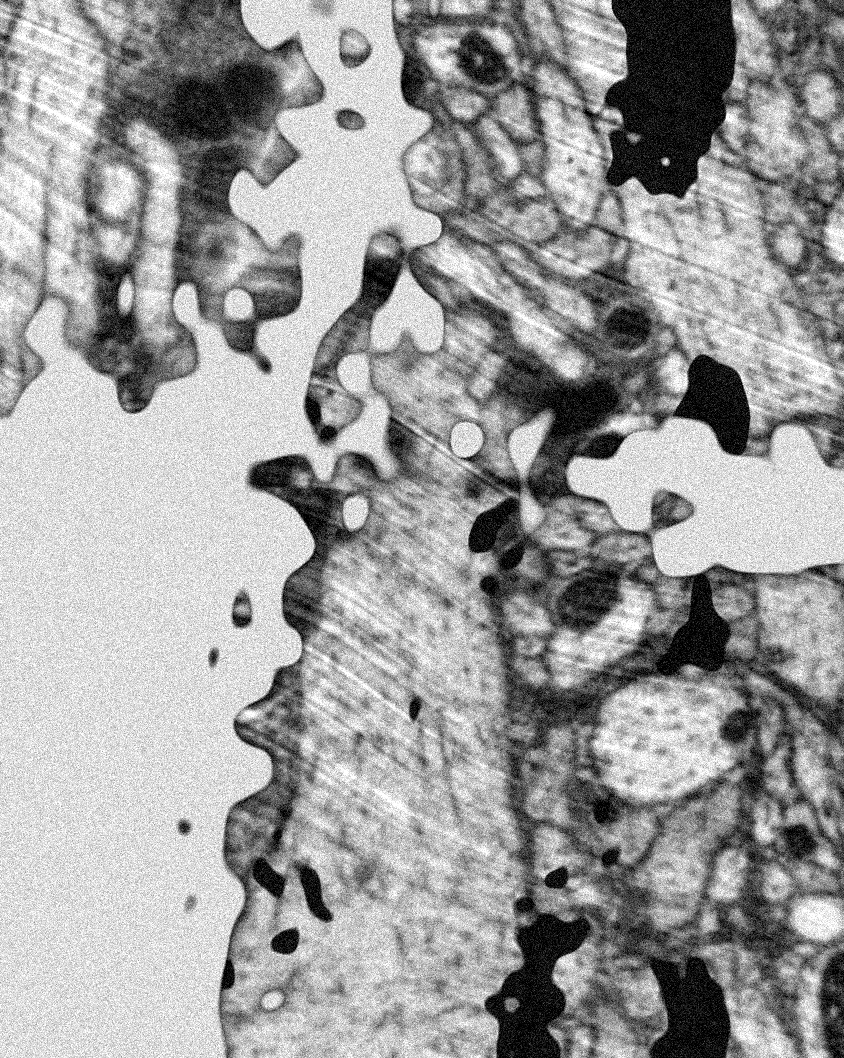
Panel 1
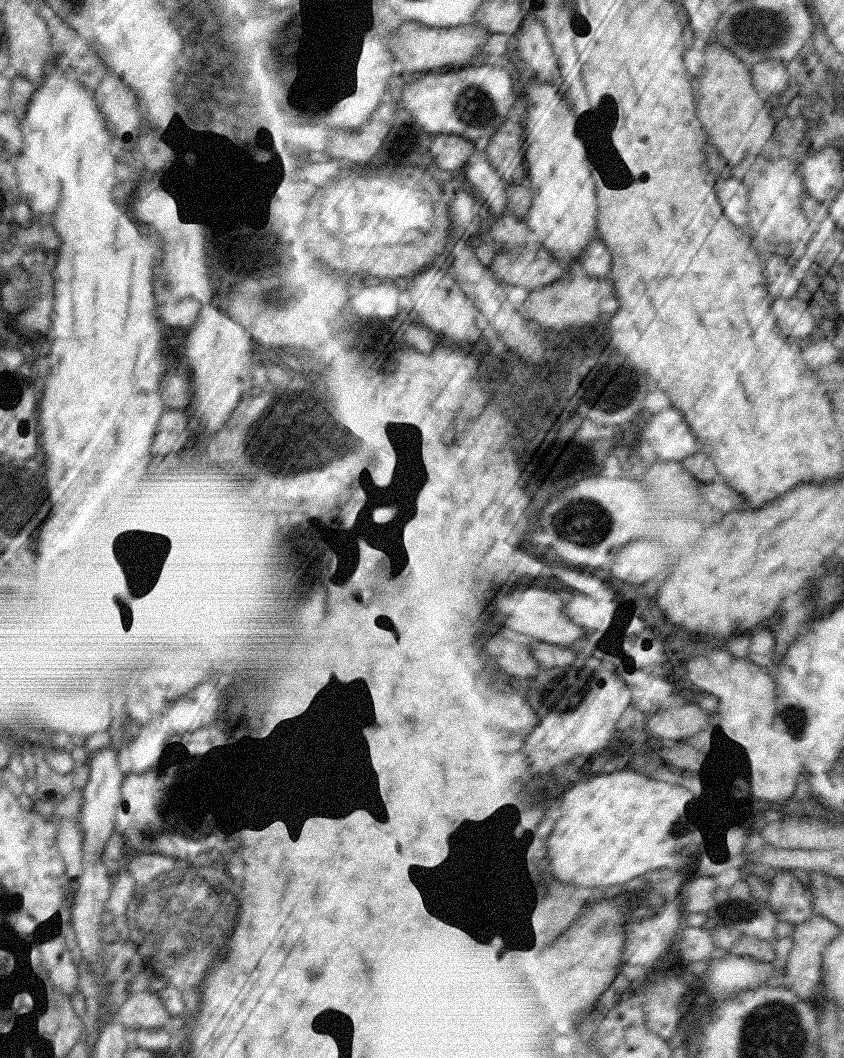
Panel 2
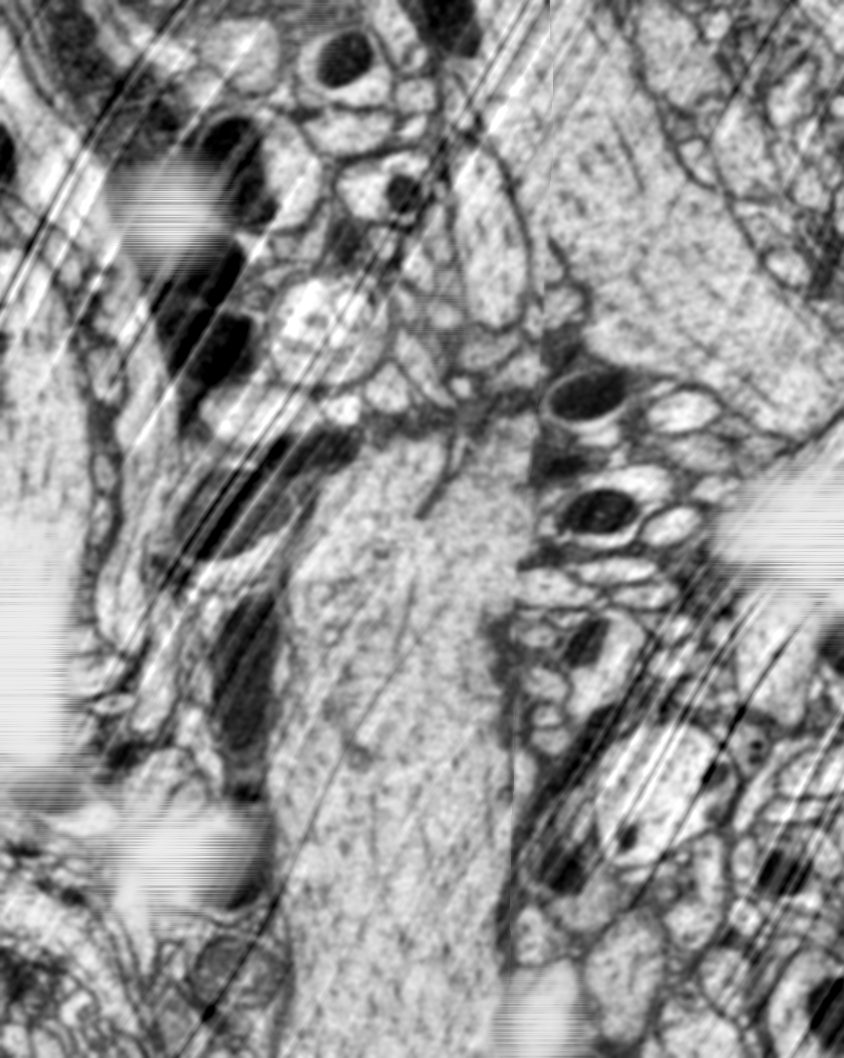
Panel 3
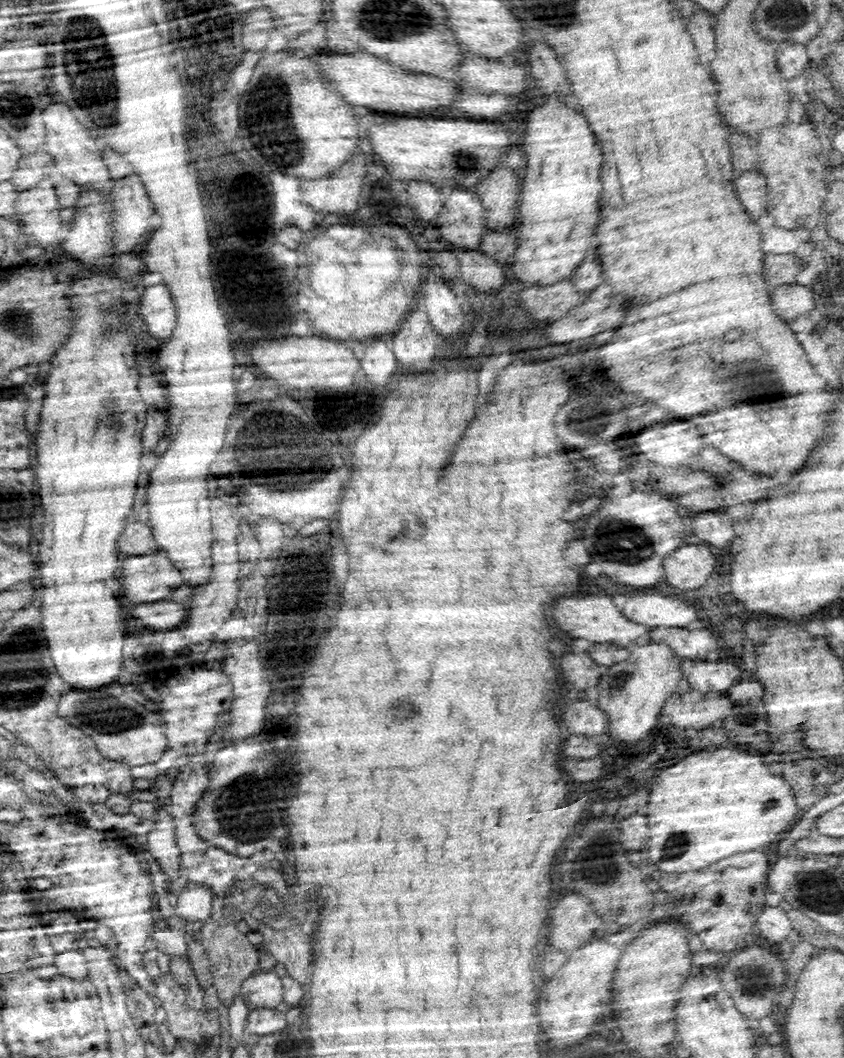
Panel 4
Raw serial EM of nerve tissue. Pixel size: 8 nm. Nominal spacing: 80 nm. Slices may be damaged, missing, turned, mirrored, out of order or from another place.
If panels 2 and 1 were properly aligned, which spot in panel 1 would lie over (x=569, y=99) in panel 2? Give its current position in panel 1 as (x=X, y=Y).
(x=568, y=51)

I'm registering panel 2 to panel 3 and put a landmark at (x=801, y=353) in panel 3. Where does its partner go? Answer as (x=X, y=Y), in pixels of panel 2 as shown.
(x=777, y=398)

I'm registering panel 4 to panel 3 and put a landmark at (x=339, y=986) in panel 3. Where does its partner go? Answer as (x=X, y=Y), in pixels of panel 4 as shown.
(x=370, y=915)

